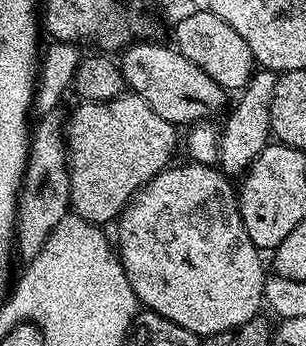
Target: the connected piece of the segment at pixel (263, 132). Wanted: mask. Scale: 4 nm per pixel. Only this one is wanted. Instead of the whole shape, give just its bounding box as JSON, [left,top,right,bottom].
[218,68,278,179]

